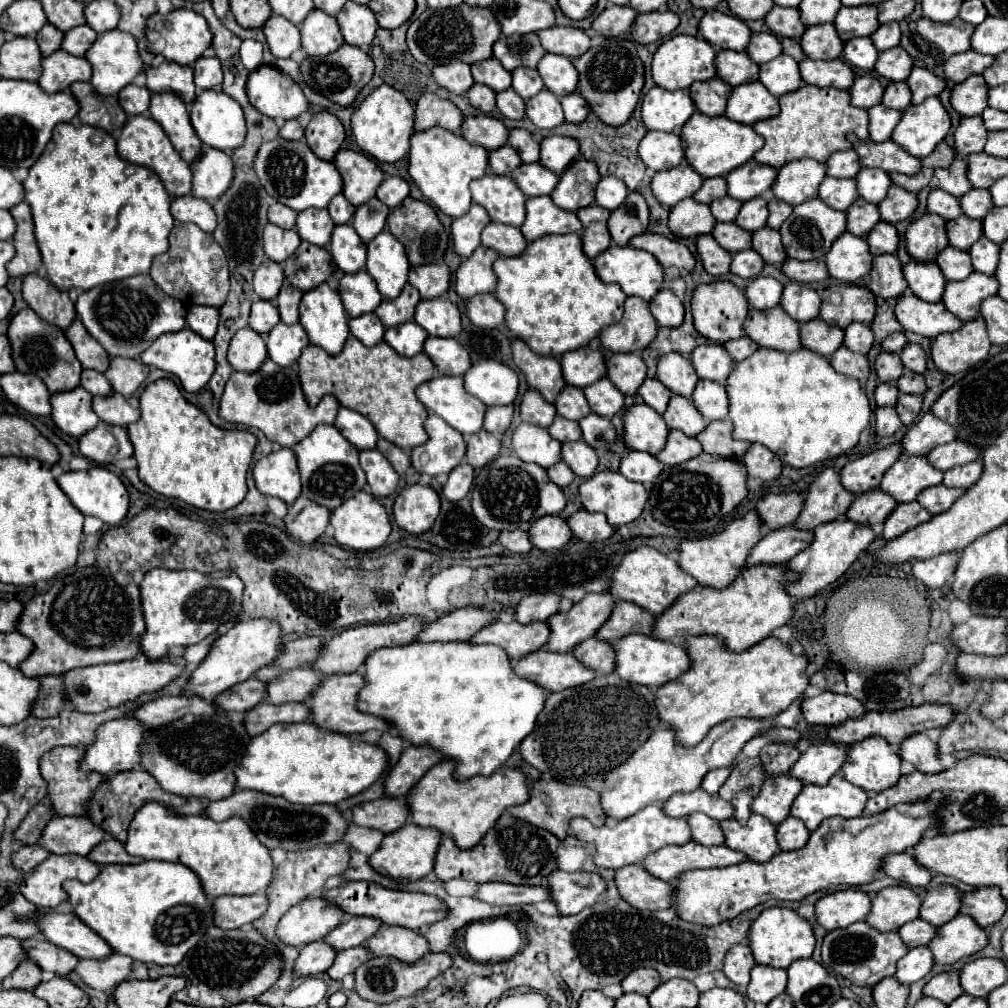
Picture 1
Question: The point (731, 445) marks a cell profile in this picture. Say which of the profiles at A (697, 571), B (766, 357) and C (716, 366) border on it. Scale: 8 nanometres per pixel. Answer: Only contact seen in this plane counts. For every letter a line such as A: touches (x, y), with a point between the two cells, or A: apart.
A: apart
B: touches (733, 436)
C: apart

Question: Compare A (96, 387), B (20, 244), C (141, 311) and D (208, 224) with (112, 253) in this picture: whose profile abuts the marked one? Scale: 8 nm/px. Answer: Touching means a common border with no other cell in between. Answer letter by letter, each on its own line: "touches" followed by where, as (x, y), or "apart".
A: apart
B: touches (33, 230)
C: touches (115, 281)
D: touches (171, 212)

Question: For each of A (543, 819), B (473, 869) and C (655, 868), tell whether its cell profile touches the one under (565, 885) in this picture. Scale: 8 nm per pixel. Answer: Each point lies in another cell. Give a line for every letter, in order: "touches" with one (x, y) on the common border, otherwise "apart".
A: apart
B: touches (551, 873)
C: apart

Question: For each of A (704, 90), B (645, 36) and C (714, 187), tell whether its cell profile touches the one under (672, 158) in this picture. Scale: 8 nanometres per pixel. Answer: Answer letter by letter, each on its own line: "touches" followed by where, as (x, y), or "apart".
A: apart
B: apart
C: apart

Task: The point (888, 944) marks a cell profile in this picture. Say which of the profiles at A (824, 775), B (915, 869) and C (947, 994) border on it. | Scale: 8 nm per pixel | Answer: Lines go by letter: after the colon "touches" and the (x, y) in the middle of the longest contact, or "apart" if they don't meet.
A: apart
B: apart
C: apart

